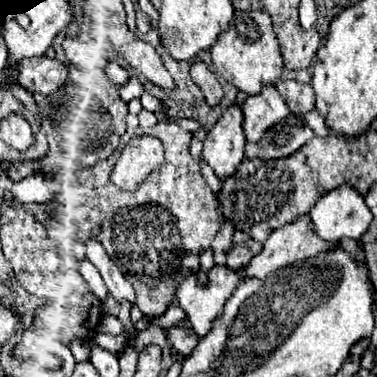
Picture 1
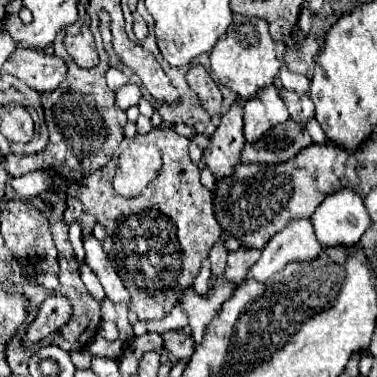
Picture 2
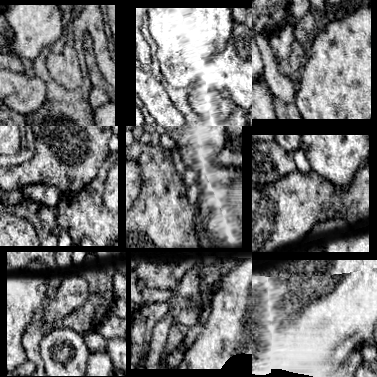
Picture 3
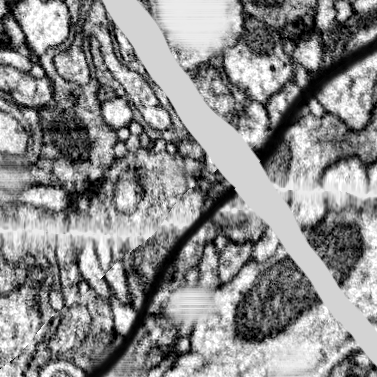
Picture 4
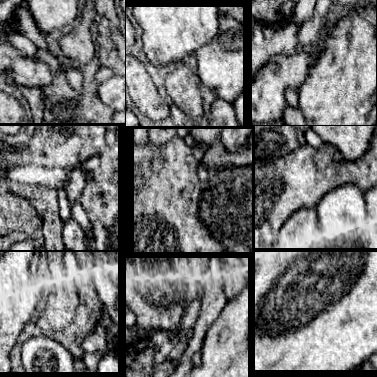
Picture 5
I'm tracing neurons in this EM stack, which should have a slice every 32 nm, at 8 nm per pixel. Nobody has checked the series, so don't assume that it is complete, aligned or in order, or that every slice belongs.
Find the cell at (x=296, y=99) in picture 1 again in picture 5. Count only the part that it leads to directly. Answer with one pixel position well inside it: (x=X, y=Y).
(x=294, y=119)

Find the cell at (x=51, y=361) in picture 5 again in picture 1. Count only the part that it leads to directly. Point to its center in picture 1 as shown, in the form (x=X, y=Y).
(x=50, y=363)

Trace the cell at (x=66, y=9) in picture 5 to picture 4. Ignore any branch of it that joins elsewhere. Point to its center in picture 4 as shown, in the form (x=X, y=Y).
(x=45, y=24)

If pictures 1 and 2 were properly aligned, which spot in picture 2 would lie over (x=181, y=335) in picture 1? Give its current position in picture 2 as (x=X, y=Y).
(x=180, y=341)

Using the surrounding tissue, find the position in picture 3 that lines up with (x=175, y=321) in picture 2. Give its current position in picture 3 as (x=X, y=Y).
(x=184, y=289)

